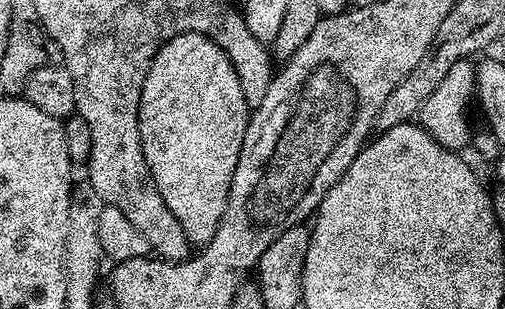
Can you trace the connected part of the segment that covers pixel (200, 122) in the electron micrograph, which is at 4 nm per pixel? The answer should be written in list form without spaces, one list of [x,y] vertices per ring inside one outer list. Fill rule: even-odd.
[[[179,33],[178,36],[170,39],[163,45],[158,51],[158,55],[154,55],[154,59],[150,63],[150,71],[142,83],[142,95],[140,96],[140,142],[142,143],[142,151],[146,159],[146,167],[154,179],[156,189],[162,195],[170,215],[174,215],[174,219],[178,219],[178,223],[182,223],[189,246],[203,247],[208,245],[210,239],[214,239],[214,235],[220,229],[222,211],[226,211],[226,199],[230,191],[230,183],[234,179],[234,167],[238,167],[238,155],[242,151],[242,139],[246,135],[249,116],[250,103],[242,95],[242,83],[238,83],[238,75],[234,71],[232,60],[224,54],[224,49],[218,47],[218,43],[214,43],[209,37],[203,37],[200,33]]]

